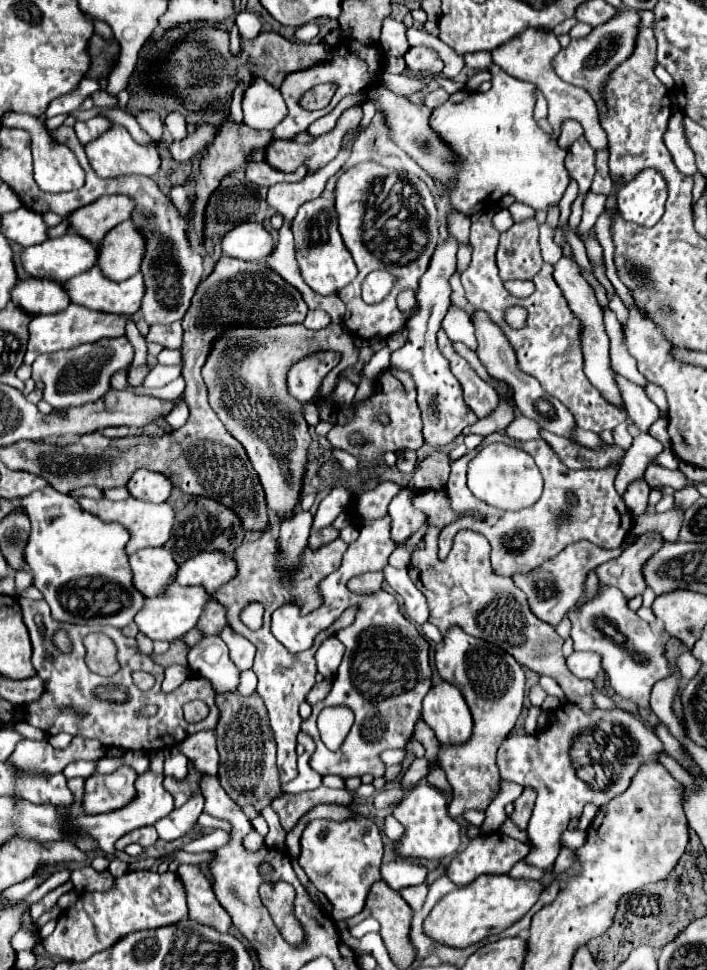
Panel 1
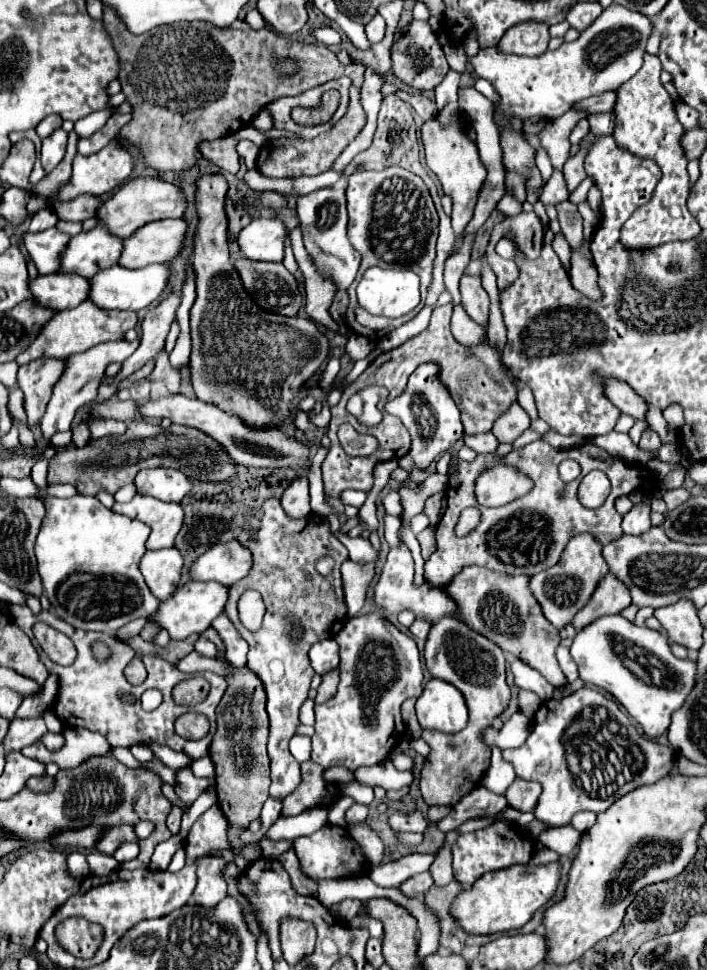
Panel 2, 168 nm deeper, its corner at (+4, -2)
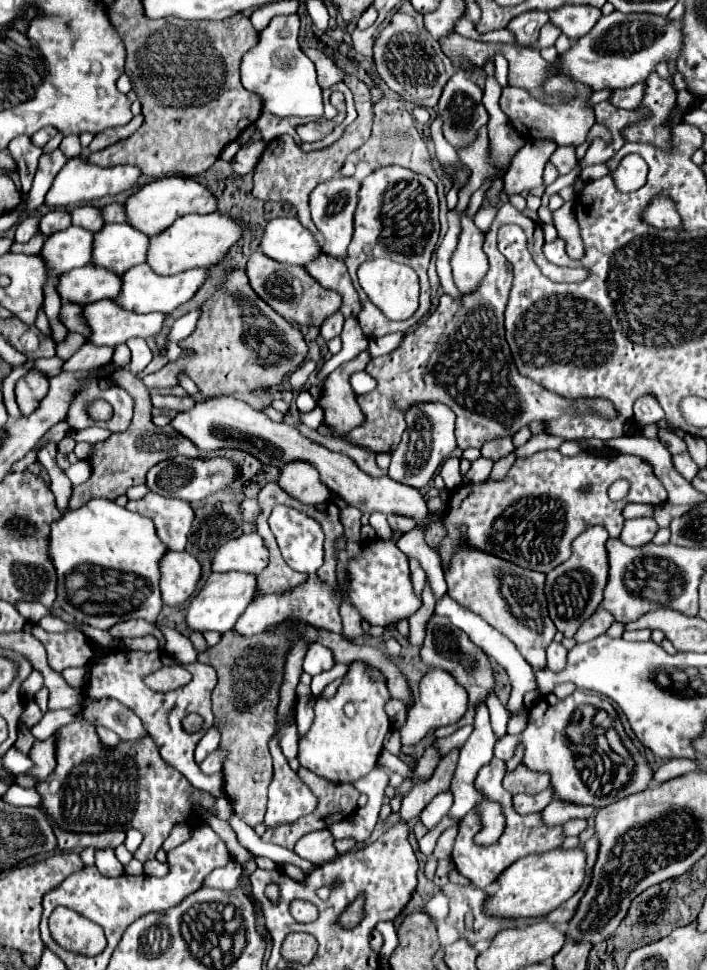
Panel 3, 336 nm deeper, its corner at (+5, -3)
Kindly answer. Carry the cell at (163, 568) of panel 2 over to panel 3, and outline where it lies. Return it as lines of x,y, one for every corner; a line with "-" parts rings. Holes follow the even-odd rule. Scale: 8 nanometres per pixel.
168,551
160,561
162,601
170,607
182,605
196,589
200,563
186,551

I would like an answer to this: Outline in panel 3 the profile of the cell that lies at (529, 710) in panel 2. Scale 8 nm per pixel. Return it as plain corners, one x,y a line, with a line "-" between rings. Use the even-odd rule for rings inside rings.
524,707
522,713
516,713
510,717
508,721
508,733
520,733
522,729
526,729
526,721
528,721
528,709

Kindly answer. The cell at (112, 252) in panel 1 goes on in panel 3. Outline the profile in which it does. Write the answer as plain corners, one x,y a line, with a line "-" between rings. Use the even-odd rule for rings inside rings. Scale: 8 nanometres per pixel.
182,215
168,229
150,239
146,265
150,265
150,269
154,269
158,275
174,275
194,267
212,267
240,239
240,235
240,225
226,215

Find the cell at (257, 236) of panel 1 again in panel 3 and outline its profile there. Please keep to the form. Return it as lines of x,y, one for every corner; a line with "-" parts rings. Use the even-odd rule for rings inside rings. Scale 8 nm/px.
272,219
262,235
260,251
274,261
290,265
306,265
320,253
318,241
308,229
304,229
298,219

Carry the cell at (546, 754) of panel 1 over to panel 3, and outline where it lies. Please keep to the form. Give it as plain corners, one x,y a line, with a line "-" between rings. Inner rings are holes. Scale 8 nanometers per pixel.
574,691
566,699
558,699
554,693
542,695
530,709
528,727
518,735
504,735
494,753
508,761
516,755
518,745
524,747
522,765
530,771
548,773
554,797
568,803
606,807
648,789
654,779
650,763
626,735
614,707
592,691

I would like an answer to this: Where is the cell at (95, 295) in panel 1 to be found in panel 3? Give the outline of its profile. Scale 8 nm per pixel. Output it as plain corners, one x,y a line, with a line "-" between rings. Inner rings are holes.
136,265
134,269
128,269
122,277
122,289
120,295
114,299
118,305
124,309
130,309
134,313
150,313
150,311
160,311
160,313
172,313
178,305
186,303
196,289
204,283
206,271
204,269
188,269
186,273
176,273
176,275
156,275
148,265

